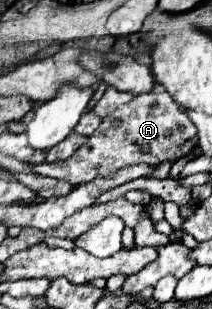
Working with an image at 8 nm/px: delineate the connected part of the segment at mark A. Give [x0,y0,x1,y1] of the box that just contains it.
[34,90,196,184]

